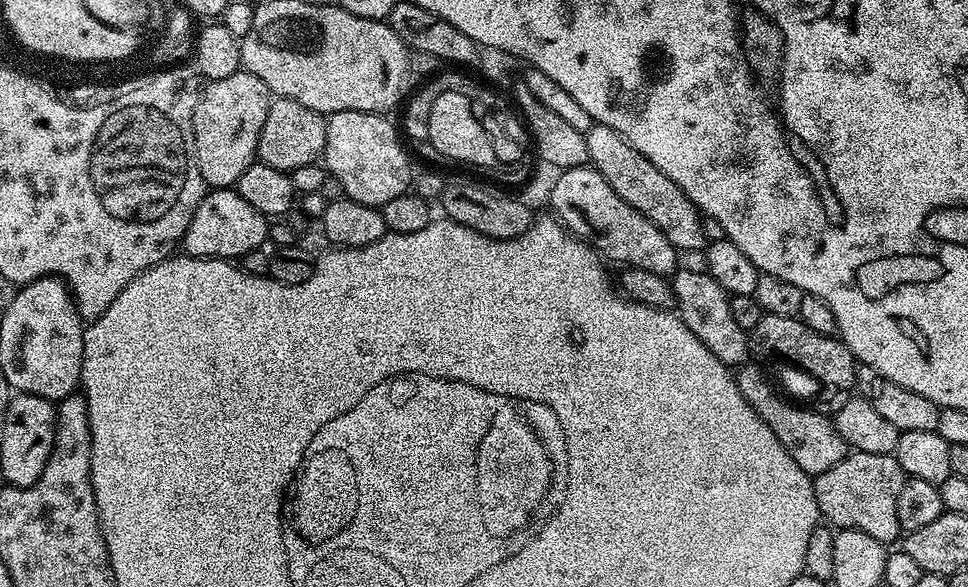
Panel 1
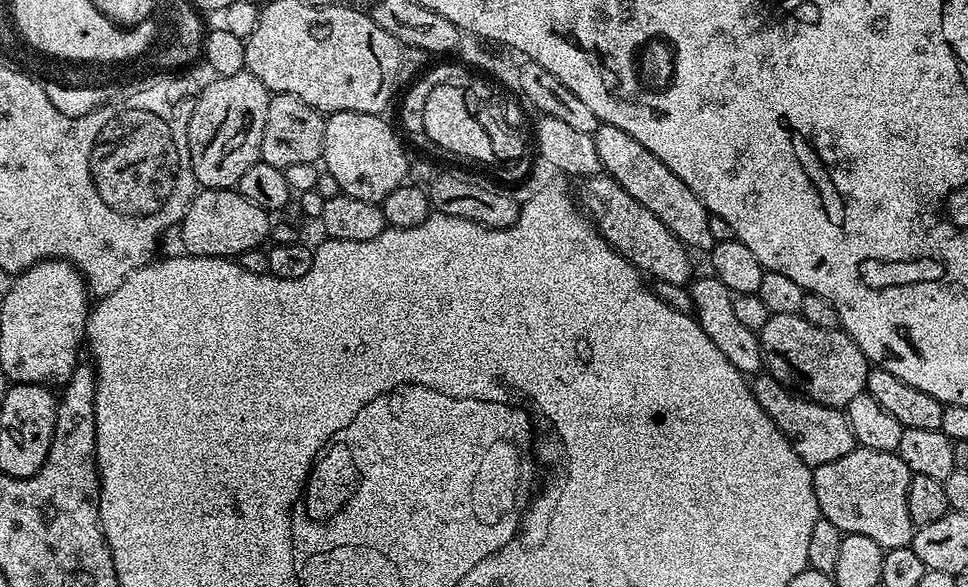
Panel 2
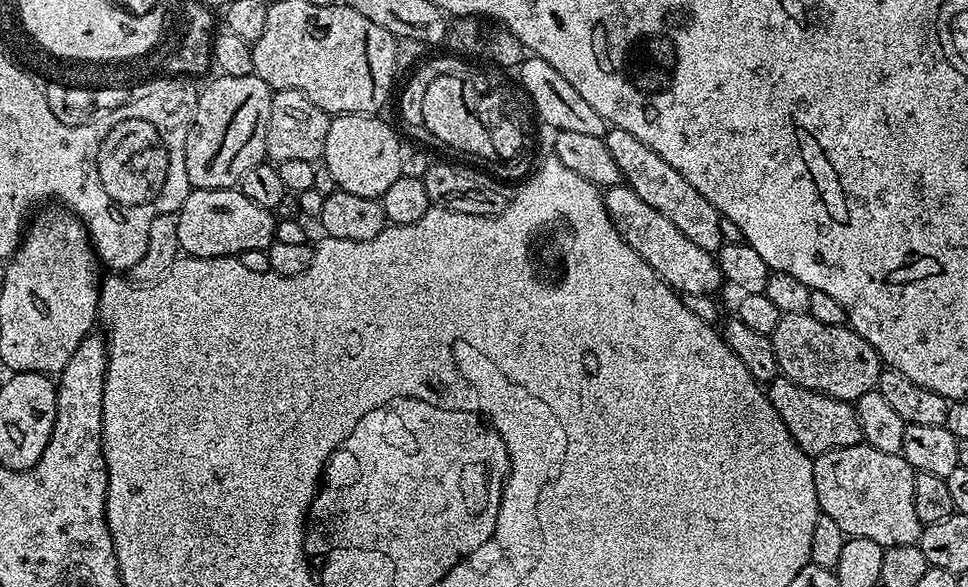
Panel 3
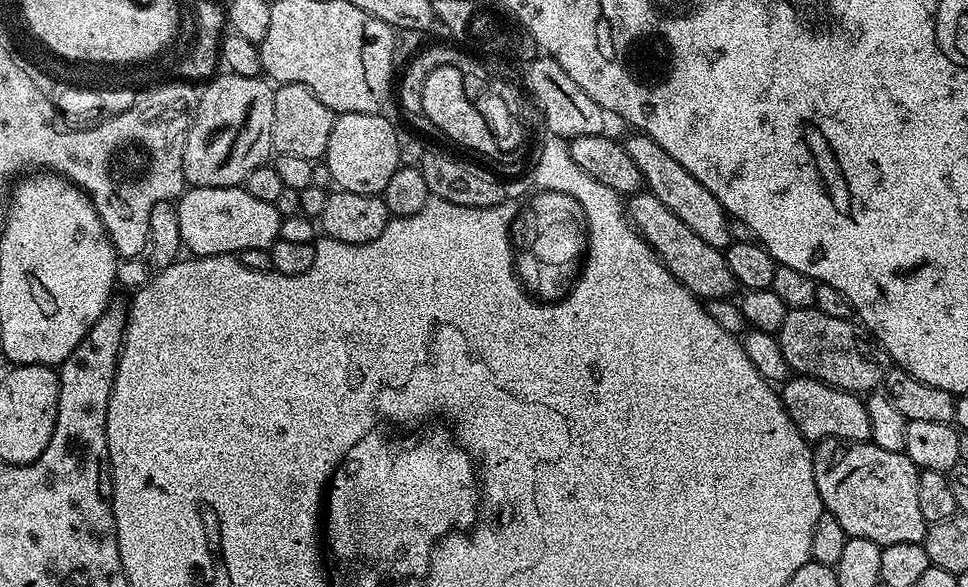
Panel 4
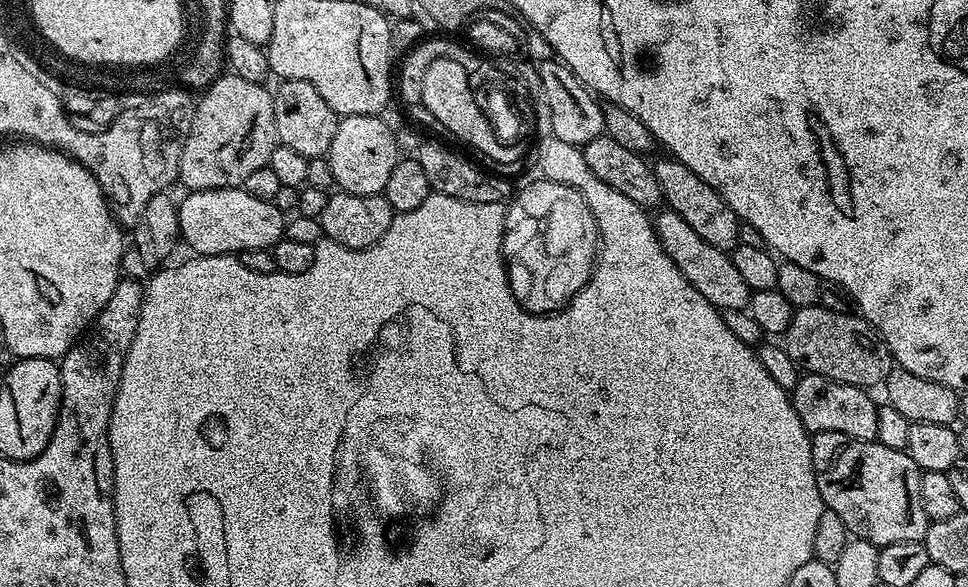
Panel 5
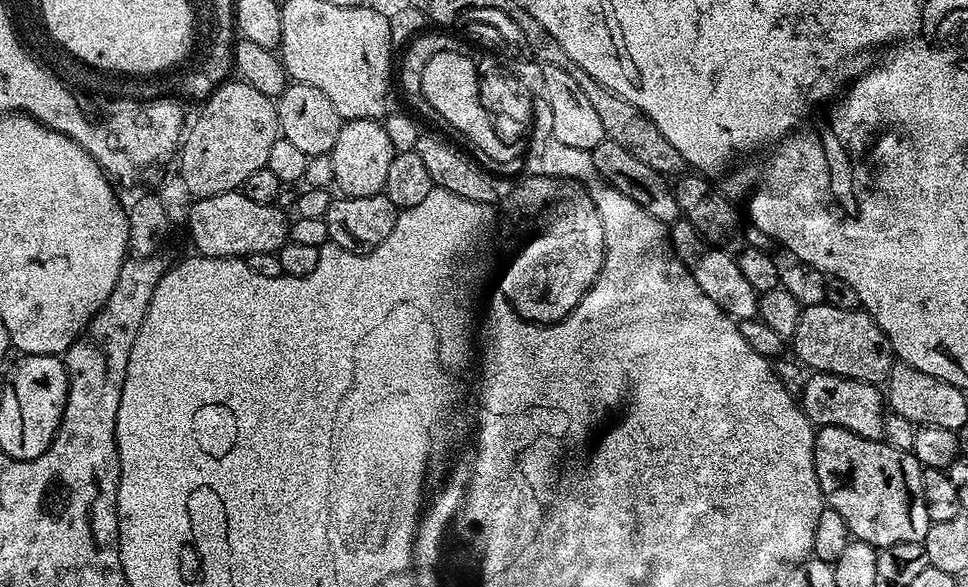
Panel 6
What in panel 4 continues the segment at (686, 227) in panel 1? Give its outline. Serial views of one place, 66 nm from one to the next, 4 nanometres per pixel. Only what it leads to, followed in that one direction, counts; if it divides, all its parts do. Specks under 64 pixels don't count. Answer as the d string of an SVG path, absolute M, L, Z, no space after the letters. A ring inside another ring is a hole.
M632 134L622 145L634 160L634 166L638 166L644 188L654 198L658 198L658 202L662 202L662 206L666 206L670 214L678 214L678 218L682 218L682 222L686 222L686 226L690 226L690 230L694 230L694 234L698 234L698 238L702 238L702 242L709 246L723 250L732 243L728 213L718 202L718 198L714 198L714 194L710 194L710 190L706 190L706 186L702 186L702 182L698 182L698 178L694 178L690 170L686 170L686 166L674 162L674 158L670 158L670 154L666 154L666 150L658 146L658 142L643 134Z

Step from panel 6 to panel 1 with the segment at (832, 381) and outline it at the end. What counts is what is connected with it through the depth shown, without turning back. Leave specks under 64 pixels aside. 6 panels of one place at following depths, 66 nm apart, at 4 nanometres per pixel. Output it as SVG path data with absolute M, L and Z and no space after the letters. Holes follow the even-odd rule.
M756 362L739 365L735 373L735 380L738 382L738 390L742 390L742 398L746 398L751 412L758 414L770 430L774 430L774 435L778 437L778 442L786 446L786 454L802 466L802 470L807 476L815 477L830 466L838 466L842 458L847 456L850 449L848 443L838 434L836 425L831 415L823 416L820 412L815 412L812 408L799 408L796 404L791 404L774 385L768 381L768 376L759 368Z

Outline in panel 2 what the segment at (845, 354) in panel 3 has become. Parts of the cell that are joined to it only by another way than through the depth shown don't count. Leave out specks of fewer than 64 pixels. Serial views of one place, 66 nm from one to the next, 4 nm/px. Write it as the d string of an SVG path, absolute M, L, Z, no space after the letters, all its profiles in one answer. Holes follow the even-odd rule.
M771 314L758 335L764 368L777 378L787 377L789 372L798 383L809 388L811 399L820 404L844 410L850 398L865 391L868 359L858 350L858 342L843 328L814 326L814 322L806 322L799 314Z

